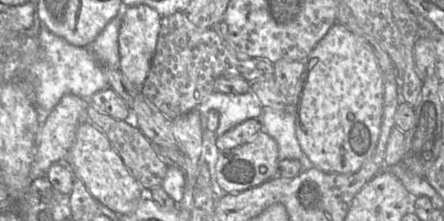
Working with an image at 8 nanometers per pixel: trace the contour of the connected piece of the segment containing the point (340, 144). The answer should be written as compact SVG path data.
M336 22L304 60L304 70L296 86L296 137L310 165L327 173L358 171L373 153L379 138L383 95L383 73L371 48Z

